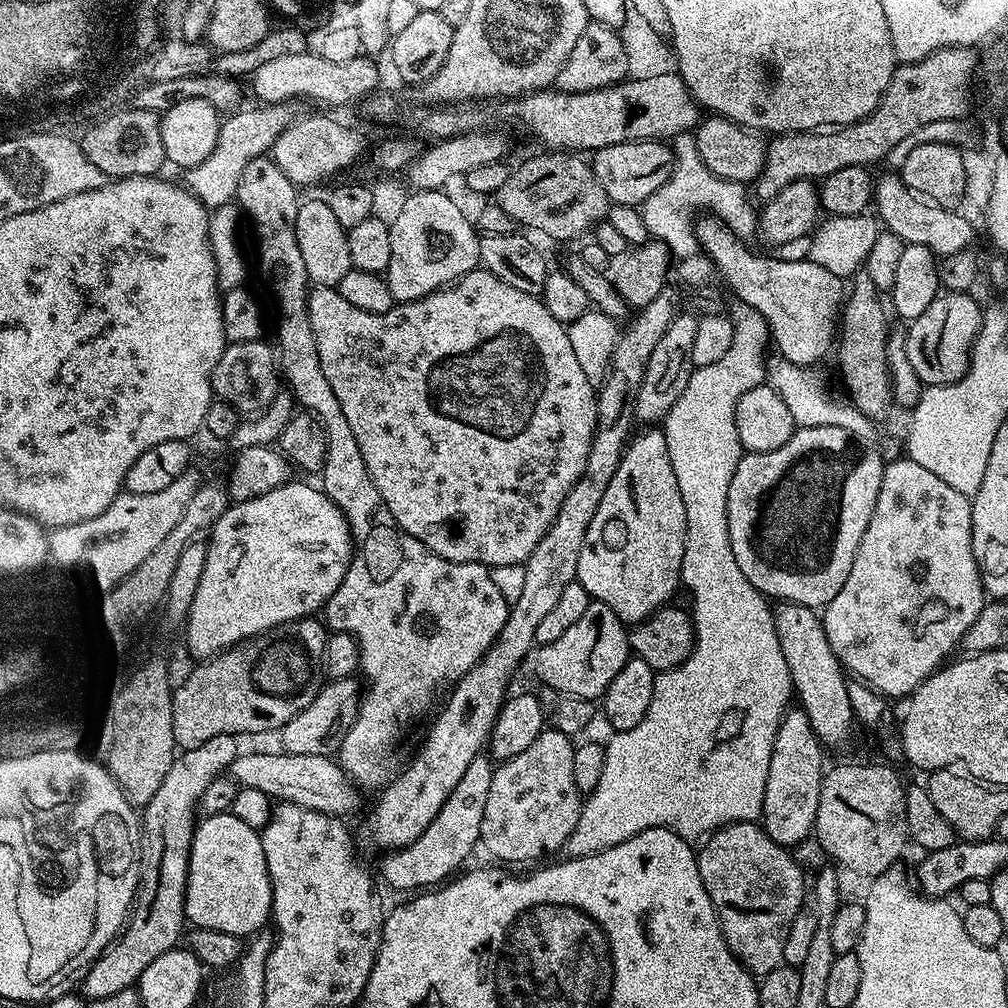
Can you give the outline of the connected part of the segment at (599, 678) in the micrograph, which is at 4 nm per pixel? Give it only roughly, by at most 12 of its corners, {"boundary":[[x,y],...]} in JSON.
{"boundary":[[600,600],[539,645],[539,683],[591,701],[630,659],[624,621]]}

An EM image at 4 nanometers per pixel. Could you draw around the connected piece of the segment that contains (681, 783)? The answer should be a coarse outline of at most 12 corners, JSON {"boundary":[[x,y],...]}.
{"boundary":[[767,321],[662,421],[696,645],[617,732],[568,858],[759,821],[794,689],[726,514]]}

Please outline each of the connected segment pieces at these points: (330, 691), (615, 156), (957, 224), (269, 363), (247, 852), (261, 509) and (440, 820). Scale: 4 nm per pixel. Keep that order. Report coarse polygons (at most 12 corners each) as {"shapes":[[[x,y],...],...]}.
{"shapes":[[[328,680],[279,729],[290,754],[339,753],[362,684]],[[656,140],[614,143],[590,163],[612,204],[637,207],[674,160]],[[874,184],[879,223],[937,257],[963,252],[972,224],[904,185]],[[263,339],[228,344],[212,371],[215,399],[263,412],[282,388]],[[231,811],[192,834],[192,928],[248,938],[271,915],[260,832]],[[319,487],[233,503],[186,625],[211,658],[319,613],[354,545]],[[476,756],[434,822],[381,859],[400,892],[447,881],[478,848],[493,761]]]}

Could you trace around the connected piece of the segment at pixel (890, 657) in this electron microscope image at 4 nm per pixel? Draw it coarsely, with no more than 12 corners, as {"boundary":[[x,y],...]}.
{"boundary":[[885,463],[822,609],[853,677],[907,698],[986,593],[972,502]]}

